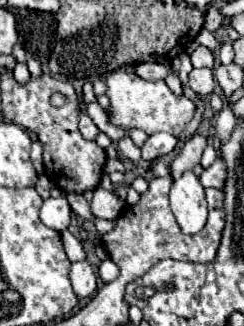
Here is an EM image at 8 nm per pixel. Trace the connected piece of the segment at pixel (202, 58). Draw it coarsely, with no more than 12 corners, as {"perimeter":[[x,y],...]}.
{"perimeter":[[199,45],[191,53],[193,67],[213,69],[213,53]]}

